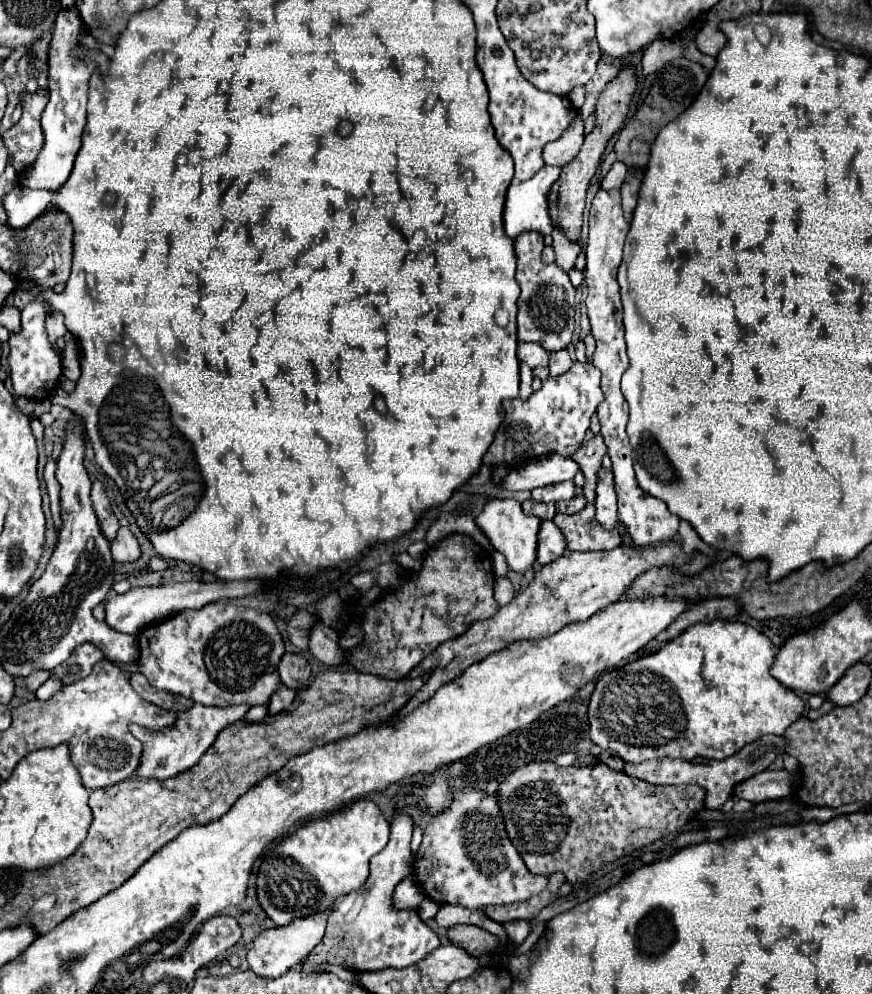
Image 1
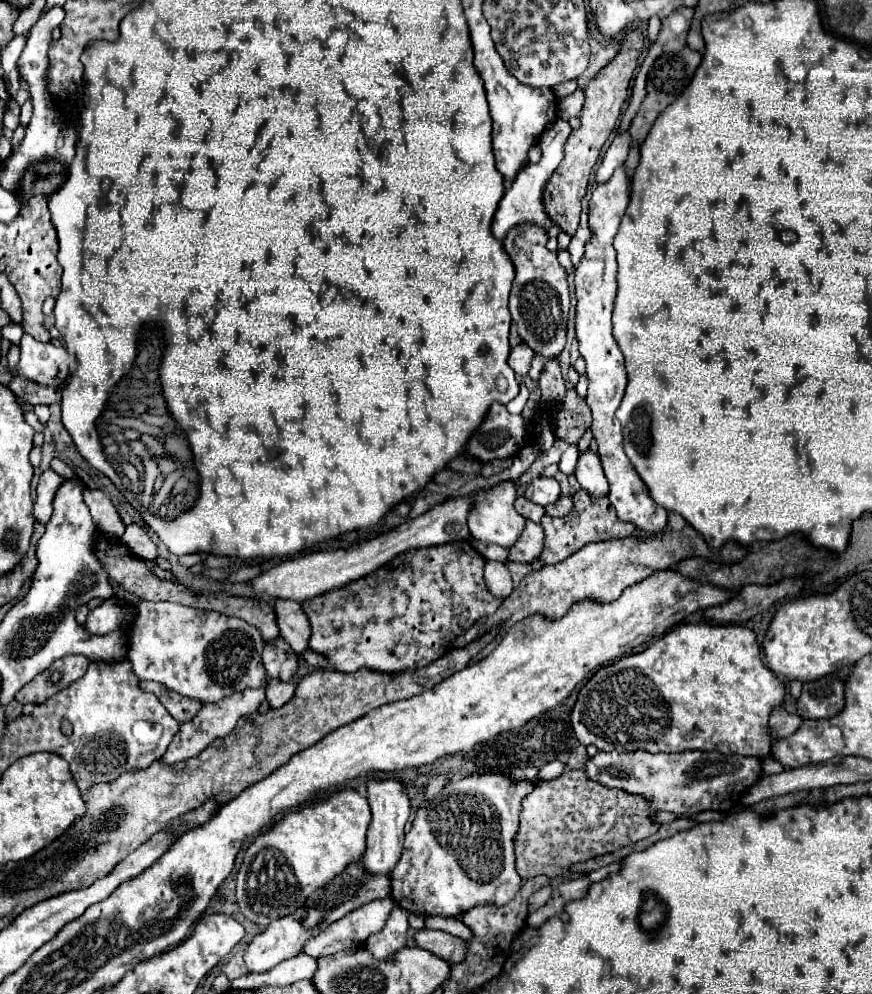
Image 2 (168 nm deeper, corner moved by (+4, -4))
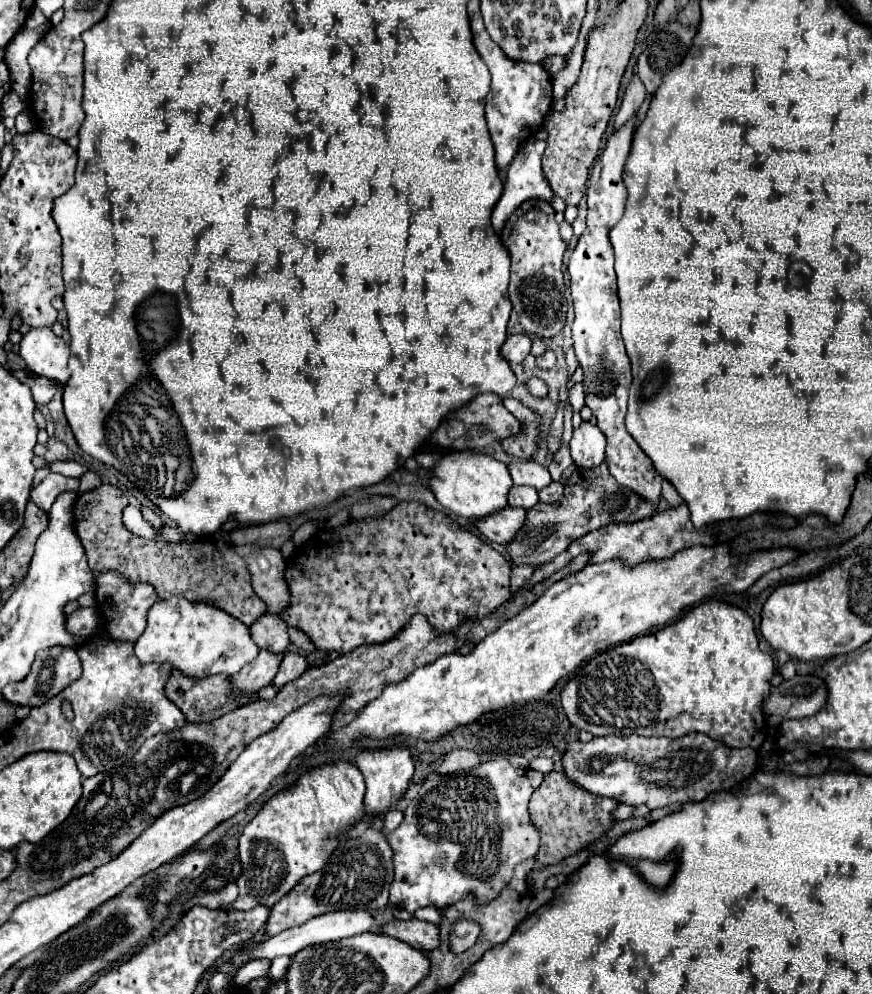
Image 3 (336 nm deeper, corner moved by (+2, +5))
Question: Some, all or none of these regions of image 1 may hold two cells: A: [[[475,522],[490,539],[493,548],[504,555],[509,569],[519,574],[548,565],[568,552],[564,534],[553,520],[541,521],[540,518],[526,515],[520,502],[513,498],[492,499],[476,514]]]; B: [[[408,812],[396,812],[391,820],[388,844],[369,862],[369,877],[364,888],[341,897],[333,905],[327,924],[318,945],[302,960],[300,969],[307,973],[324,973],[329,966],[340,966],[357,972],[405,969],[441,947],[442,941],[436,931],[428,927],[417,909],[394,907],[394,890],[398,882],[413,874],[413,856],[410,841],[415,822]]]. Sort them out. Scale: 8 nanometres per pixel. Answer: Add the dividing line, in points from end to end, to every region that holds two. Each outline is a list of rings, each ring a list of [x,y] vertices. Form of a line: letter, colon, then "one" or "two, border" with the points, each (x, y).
A: two, border (543, 521), (539, 526), (536, 545), (536, 563), (538, 566)
B: one

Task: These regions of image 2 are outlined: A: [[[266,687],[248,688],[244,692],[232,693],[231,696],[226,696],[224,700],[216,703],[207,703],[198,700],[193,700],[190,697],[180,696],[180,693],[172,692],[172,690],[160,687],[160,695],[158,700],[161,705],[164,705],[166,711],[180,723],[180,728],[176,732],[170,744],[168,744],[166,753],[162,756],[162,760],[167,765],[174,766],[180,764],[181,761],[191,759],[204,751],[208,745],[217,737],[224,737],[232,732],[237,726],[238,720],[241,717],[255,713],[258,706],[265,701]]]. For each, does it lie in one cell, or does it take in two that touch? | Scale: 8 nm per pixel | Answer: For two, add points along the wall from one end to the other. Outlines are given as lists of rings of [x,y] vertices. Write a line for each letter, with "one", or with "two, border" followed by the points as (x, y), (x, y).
A: two, border (203, 704), (190, 720), (186, 720), (181, 724)

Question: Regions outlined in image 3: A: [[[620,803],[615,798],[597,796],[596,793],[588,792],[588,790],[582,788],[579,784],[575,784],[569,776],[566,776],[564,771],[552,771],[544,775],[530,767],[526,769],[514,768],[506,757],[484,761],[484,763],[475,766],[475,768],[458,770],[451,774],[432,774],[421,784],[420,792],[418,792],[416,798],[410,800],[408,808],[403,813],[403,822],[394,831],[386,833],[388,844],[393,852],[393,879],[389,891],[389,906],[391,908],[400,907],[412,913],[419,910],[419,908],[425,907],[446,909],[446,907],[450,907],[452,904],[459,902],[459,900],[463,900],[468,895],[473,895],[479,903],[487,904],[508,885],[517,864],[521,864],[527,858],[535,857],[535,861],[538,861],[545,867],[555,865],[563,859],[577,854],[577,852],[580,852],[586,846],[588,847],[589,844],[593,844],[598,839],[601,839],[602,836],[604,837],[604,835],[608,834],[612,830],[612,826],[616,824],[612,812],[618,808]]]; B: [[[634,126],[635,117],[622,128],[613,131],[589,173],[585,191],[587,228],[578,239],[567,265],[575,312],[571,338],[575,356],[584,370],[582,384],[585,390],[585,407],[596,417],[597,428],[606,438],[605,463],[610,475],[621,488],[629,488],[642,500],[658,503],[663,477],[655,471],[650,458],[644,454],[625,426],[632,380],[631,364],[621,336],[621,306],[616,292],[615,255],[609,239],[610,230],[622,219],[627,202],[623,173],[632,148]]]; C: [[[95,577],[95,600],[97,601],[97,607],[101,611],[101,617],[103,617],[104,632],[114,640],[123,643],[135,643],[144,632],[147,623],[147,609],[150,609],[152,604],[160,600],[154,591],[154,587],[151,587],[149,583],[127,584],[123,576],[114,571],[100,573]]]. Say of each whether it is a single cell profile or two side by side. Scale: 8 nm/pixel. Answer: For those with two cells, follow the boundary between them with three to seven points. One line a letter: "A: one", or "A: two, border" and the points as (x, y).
A: two, border (544, 775), (527, 803), (530, 823), (539, 836), (535, 856)
B: one
C: one

